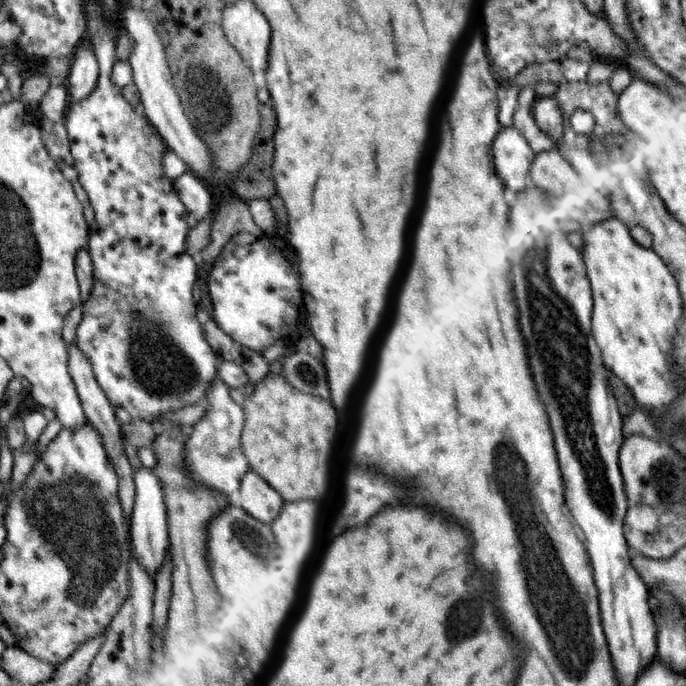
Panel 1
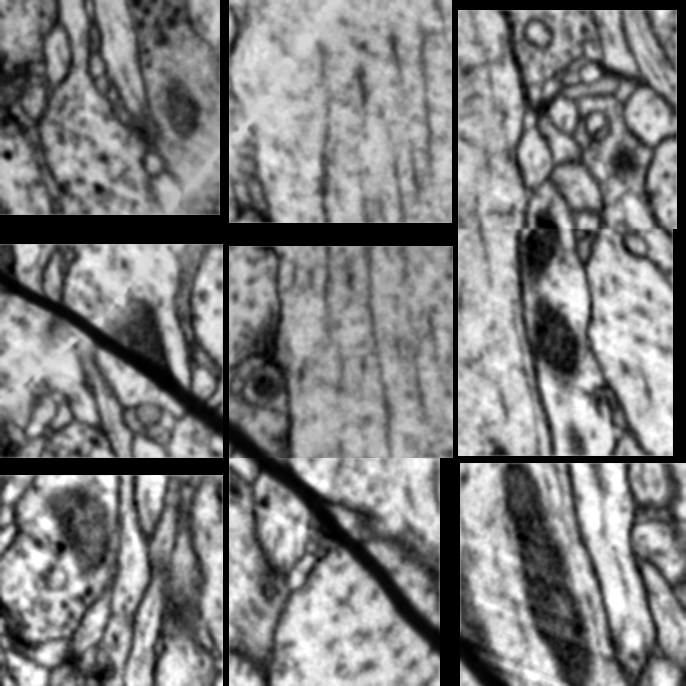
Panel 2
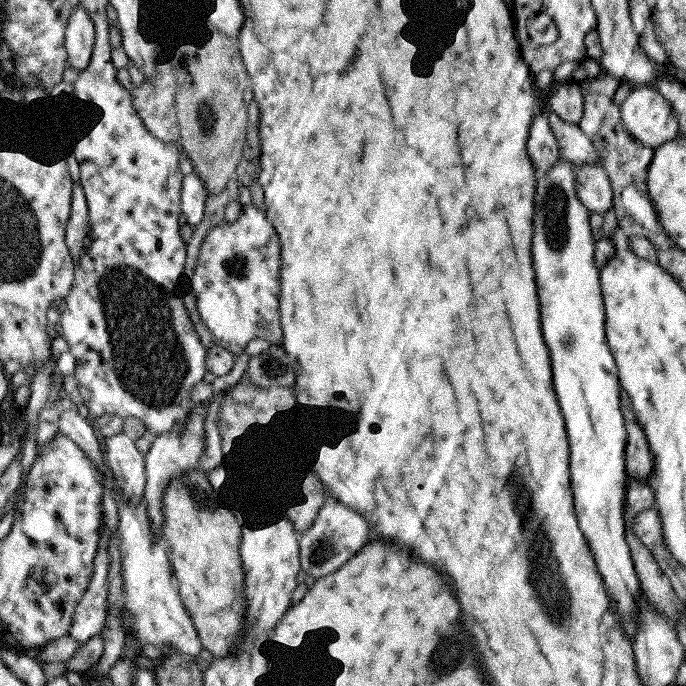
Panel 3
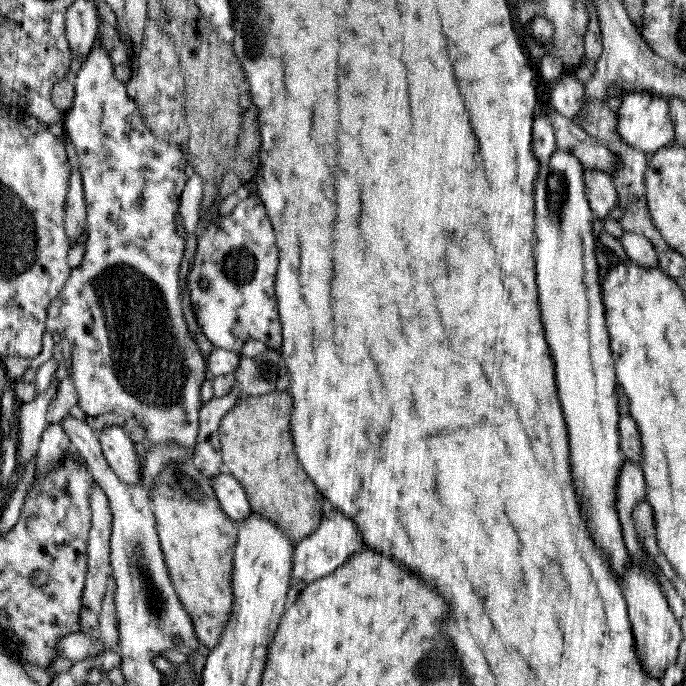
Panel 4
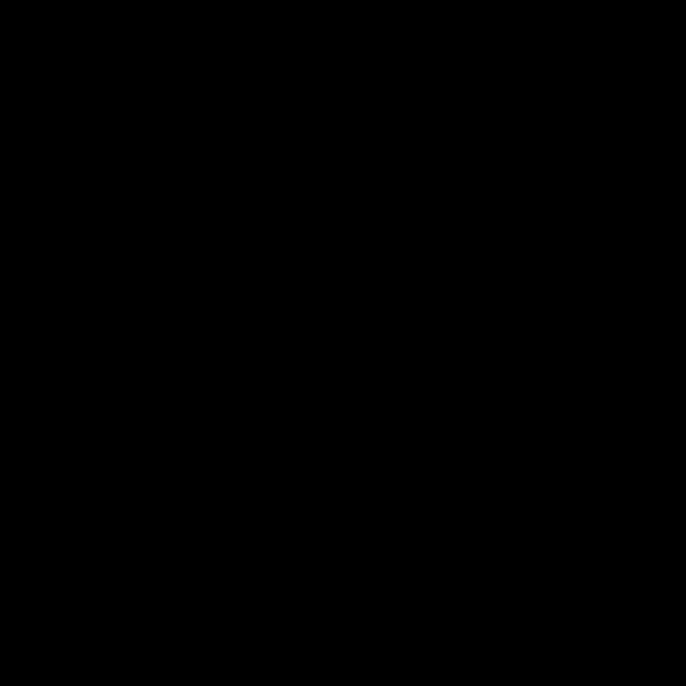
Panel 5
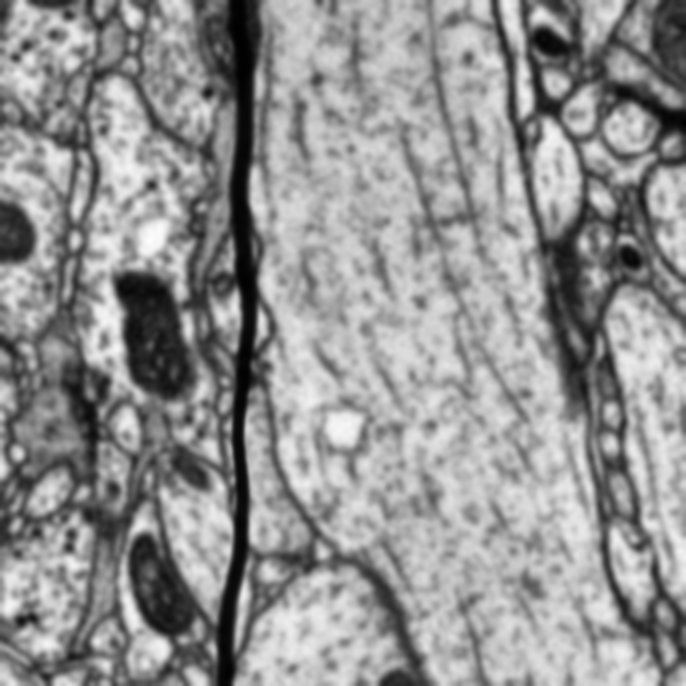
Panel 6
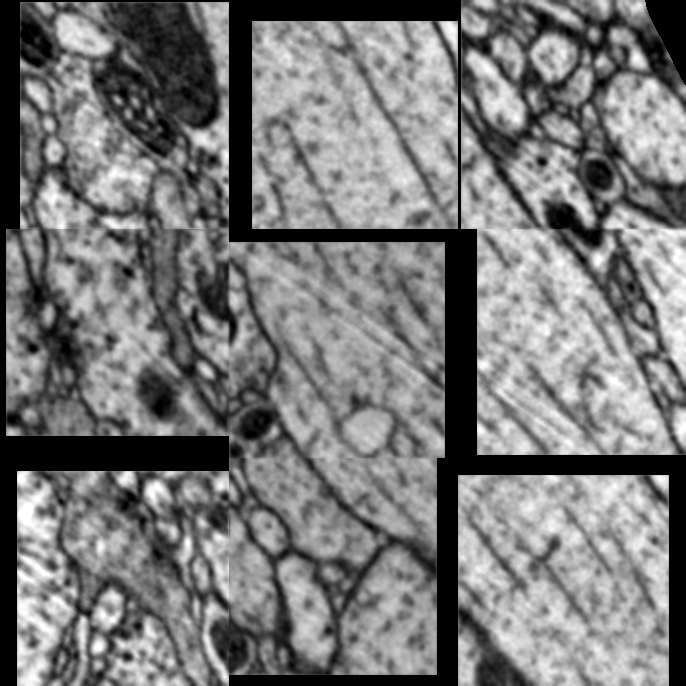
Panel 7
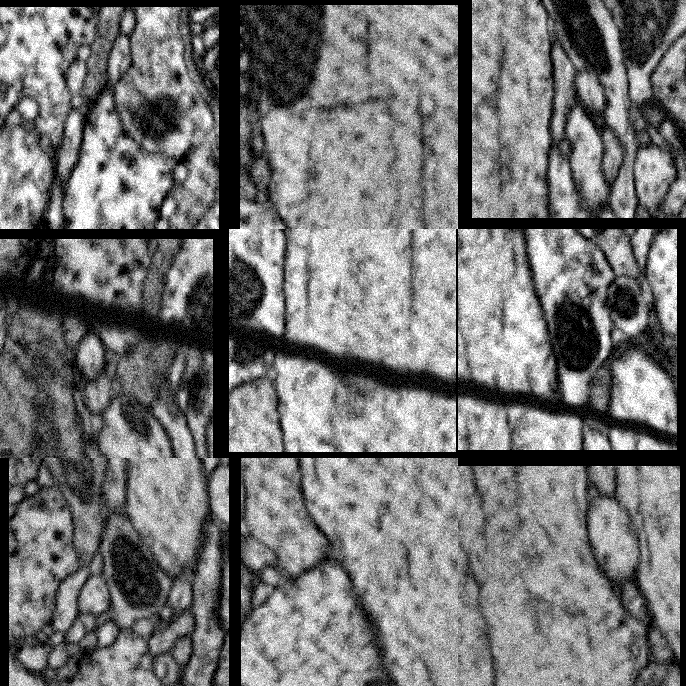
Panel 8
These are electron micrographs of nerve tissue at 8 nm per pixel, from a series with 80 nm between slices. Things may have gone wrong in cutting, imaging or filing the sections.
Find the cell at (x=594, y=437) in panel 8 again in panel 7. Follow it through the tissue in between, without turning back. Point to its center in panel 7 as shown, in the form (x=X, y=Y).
(x=666, y=378)

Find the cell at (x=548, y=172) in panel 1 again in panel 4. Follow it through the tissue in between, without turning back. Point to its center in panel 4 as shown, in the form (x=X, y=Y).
(x=599, y=192)

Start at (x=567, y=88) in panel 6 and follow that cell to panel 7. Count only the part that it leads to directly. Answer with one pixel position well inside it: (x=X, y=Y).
(x=474, y=26)

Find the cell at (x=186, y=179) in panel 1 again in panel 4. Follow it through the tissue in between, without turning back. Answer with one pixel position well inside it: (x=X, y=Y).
(x=190, y=201)

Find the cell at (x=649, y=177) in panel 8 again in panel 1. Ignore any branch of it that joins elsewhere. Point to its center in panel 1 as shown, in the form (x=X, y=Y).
(x=648, y=110)

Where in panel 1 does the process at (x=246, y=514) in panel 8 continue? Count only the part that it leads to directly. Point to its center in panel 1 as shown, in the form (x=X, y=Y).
(x=288, y=443)

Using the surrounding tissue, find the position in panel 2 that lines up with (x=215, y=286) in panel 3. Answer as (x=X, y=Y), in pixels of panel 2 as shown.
(x=208, y=303)

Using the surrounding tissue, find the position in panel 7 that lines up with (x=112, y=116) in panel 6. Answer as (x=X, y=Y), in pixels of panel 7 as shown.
(x=59, y=205)

